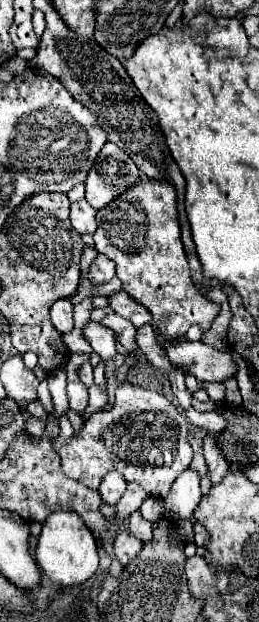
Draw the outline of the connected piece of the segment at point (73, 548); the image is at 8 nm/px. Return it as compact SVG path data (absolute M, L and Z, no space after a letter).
M54 511L44 521L42 533L36 545L36 561L40 569L60 587L72 587L84 583L98 569L98 547L92 539L92 531L76 515L76 511Z

